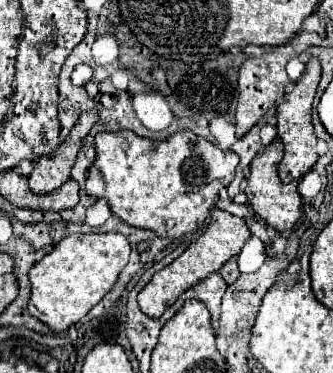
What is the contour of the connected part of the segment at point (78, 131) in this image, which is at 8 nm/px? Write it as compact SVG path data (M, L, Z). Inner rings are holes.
M92 109L80 115L76 125L72 127L70 135L56 147L50 155L44 155L36 161L34 171L30 173L30 189L34 193L50 193L58 189L62 183L70 179L70 169L76 161L76 153L82 147L82 139L100 121L100 115Z

